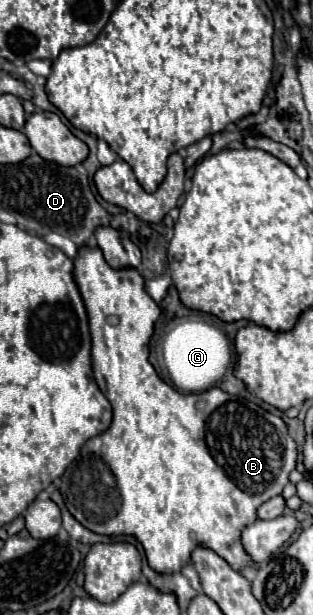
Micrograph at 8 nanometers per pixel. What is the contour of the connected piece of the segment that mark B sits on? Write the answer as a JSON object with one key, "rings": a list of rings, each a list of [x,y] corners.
{"rings":[[[80,248],[78,250],[78,258],[74,260],[74,278],[76,278],[76,284],[80,288],[80,294],[84,298],[84,304],[86,304],[86,312],[88,312],[88,318],[90,318],[90,334],[92,334],[92,366],[94,366],[94,378],[102,390],[102,394],[108,398],[108,402],[112,404],[112,410],[114,410],[114,420],[110,424],[110,428],[94,438],[90,438],[80,454],[74,458],[74,462],[66,468],[66,472],[62,474],[62,484],[60,484],[60,492],[64,496],[64,502],[66,502],[66,508],[68,512],[82,524],[82,526],[88,526],[88,530],[96,532],[96,534],[104,534],[104,536],[134,536],[144,552],[146,552],[146,558],[148,558],[148,564],[152,570],[160,572],[160,574],[176,574],[180,572],[188,562],[190,562],[190,554],[194,548],[198,546],[204,546],[204,548],[210,548],[212,552],[216,552],[218,556],[222,556],[236,572],[252,566],[252,558],[248,558],[248,554],[244,554],[244,546],[240,542],[240,532],[250,526],[252,522],[256,522],[256,510],[260,504],[264,504],[266,500],[270,500],[272,496],[278,496],[282,494],[282,488],[286,486],[288,482],[288,474],[296,468],[296,442],[290,438],[288,434],[288,428],[286,424],[282,422],[280,416],[276,414],[270,414],[266,412],[264,408],[256,406],[254,402],[242,398],[242,396],[232,396],[232,394],[226,394],[222,392],[220,388],[210,388],[202,394],[180,394],[176,392],[172,386],[168,386],[166,382],[162,382],[158,378],[158,374],[154,372],[152,364],[148,362],[148,342],[150,342],[150,336],[152,336],[152,330],[154,330],[154,322],[158,320],[160,316],[160,308],[158,304],[146,294],[144,290],[144,282],[142,282],[142,276],[138,274],[138,270],[114,270],[106,264],[100,248]]]}

